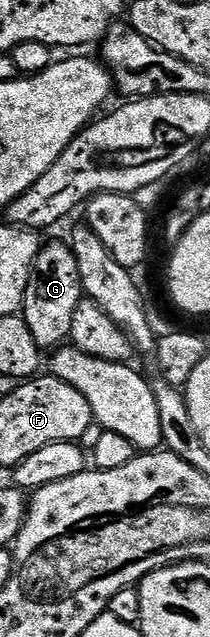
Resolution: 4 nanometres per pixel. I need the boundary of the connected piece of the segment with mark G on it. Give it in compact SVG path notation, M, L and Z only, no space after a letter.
M46 241L33 261L33 271L25 289L23 317L29 323L31 336L43 352L53 352L69 342L71 316L83 301L79 264L73 255L72 245L65 242Z

